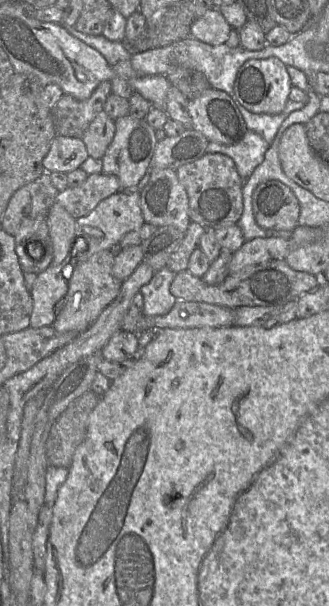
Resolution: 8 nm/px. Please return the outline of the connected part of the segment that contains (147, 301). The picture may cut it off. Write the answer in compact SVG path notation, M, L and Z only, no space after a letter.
M164 267L163 269L155 272L150 282L140 289L140 293L142 294L144 301L144 309L143 309L144 315L162 316L169 313L169 311L173 308L173 306L177 301L186 301L186 300L178 300L170 292L170 285L175 275L176 273L174 273L172 270L170 270L167 267Z

